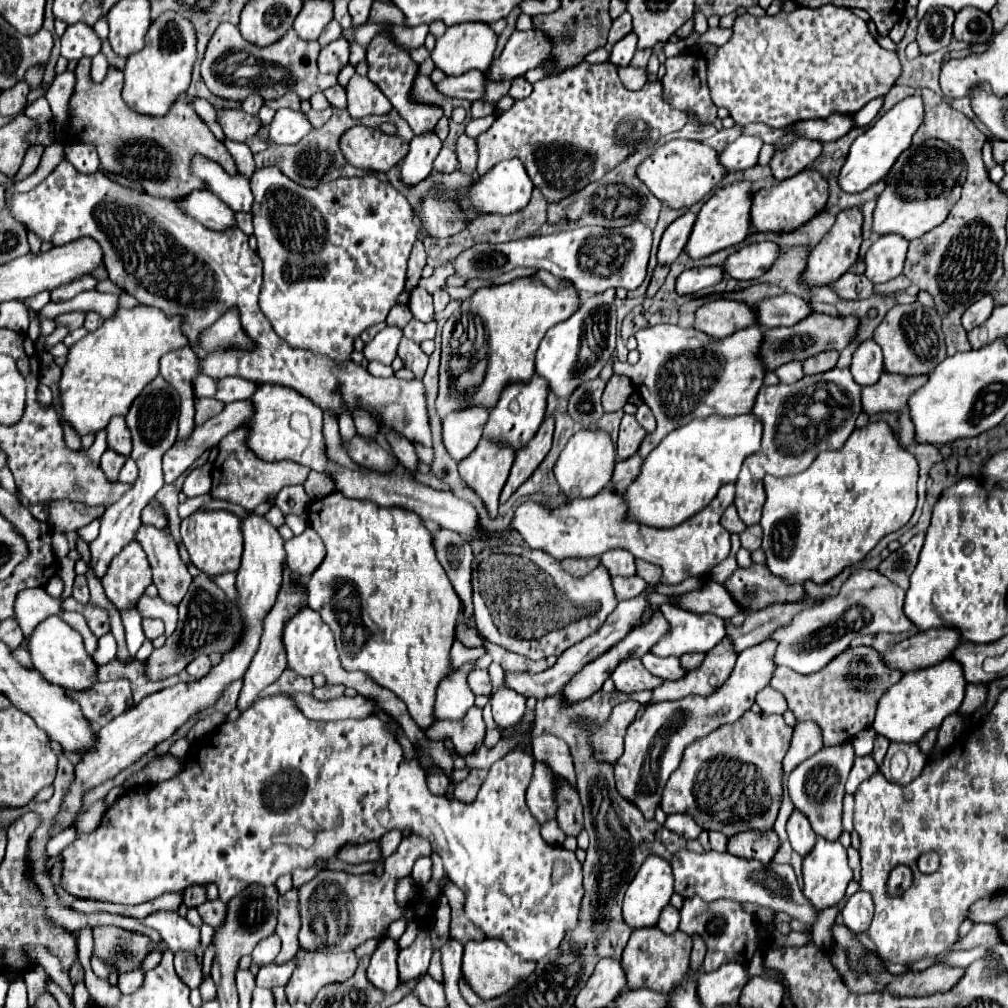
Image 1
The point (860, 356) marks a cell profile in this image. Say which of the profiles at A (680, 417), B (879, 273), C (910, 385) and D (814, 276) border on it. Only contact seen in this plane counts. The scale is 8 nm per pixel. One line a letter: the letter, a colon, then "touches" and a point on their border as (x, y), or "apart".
A: apart
B: apart
C: touches (875, 382)
D: apart

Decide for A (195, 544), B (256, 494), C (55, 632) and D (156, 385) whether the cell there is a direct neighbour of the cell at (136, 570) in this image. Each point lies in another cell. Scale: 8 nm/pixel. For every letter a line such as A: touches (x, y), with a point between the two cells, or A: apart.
A: apart
B: apart
C: apart
D: touches (114, 557)

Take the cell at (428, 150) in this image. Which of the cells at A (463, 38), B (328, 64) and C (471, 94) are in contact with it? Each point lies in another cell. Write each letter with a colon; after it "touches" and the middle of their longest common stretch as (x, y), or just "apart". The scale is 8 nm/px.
A: apart
B: apart
C: apart

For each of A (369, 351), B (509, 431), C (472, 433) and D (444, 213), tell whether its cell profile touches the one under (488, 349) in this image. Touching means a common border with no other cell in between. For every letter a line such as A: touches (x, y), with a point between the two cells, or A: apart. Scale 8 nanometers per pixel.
A: apart
B: touches (508, 385)
C: touches (467, 408)
D: apart

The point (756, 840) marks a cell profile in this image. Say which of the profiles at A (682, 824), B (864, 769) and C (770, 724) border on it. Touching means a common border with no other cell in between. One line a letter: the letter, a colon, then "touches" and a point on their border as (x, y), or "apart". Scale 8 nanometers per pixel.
A: apart
B: apart
C: touches (751, 829)

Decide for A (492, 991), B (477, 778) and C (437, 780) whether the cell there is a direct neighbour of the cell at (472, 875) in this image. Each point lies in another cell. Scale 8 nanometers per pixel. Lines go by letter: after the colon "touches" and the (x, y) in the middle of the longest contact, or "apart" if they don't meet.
A: touches (511, 949)
B: touches (477, 792)
C: touches (429, 788)

